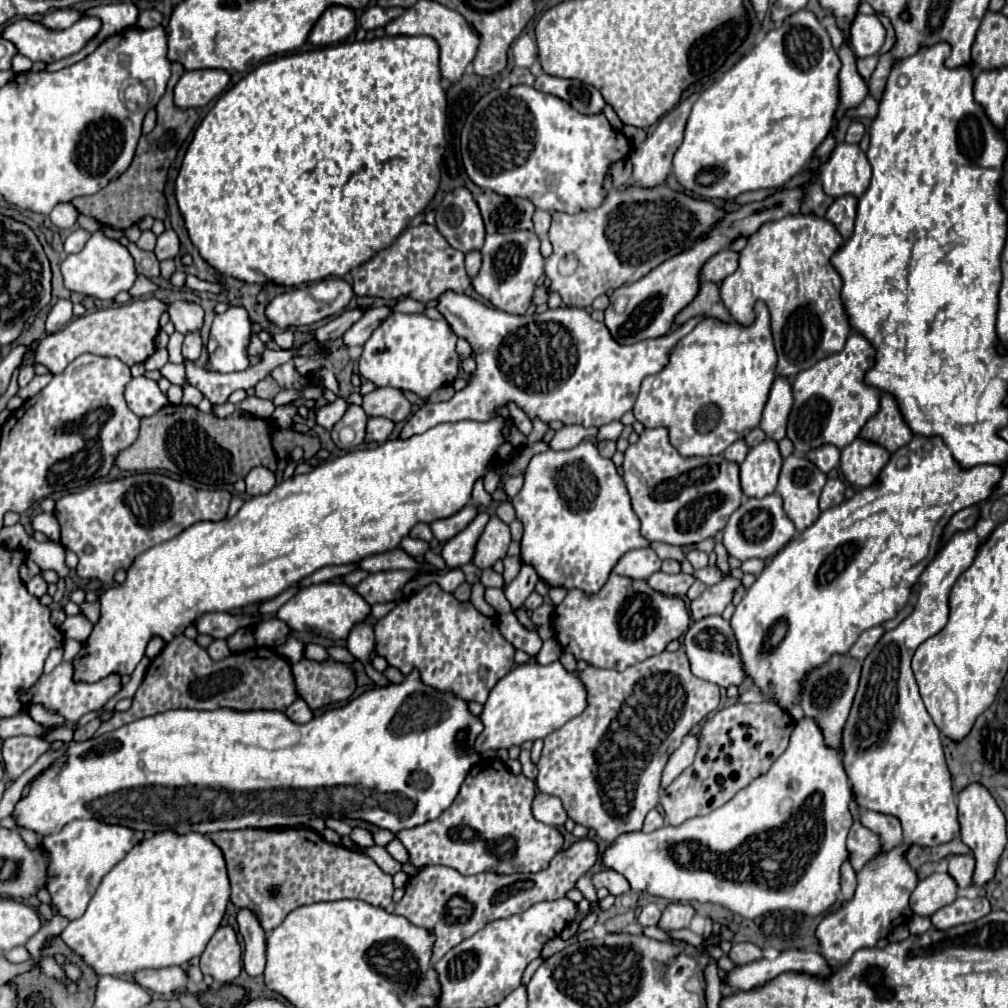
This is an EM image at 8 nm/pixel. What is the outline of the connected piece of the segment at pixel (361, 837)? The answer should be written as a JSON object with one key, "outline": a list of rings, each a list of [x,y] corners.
{"outline":[[[353,828],[353,832],[349,834],[349,838],[357,844],[357,846],[363,846],[363,848],[371,848],[371,846],[375,846],[375,840],[373,840],[373,834],[367,830],[367,828]]]}

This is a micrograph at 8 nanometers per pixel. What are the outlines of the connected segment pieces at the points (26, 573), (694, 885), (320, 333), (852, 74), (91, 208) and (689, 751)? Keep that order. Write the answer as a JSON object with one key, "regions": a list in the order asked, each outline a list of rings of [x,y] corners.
{"regions":[[[[27,560],[27,562],[21,566],[21,570],[19,570],[23,582],[29,582],[29,580],[31,580],[33,576],[37,576],[39,572],[41,572],[41,568],[39,568],[35,562],[31,562],[31,560]]],[[[811,718],[795,724],[789,748],[765,776],[739,790],[733,800],[707,816],[687,820],[681,826],[663,826],[651,834],[631,832],[609,842],[599,858],[605,868],[625,876],[633,892],[647,892],[667,900],[699,900],[727,906],[729,910],[757,918],[775,910],[799,910],[809,916],[827,912],[837,900],[839,868],[847,858],[845,838],[851,828],[851,786],[835,750],[823,744],[821,730]]],[[[355,306],[355,308],[349,308],[345,312],[341,312],[337,318],[333,318],[329,324],[321,326],[315,330],[315,336],[319,342],[329,342],[333,338],[339,338],[343,336],[363,314],[367,312],[367,308],[363,306]]],[[[841,46],[839,50],[843,68],[839,72],[839,82],[841,82],[841,104],[837,110],[837,116],[843,116],[843,112],[847,108],[855,108],[863,102],[863,98],[867,96],[867,84],[865,80],[859,76],[857,66],[855,66],[855,56],[851,52],[849,46]]],[[[173,62],[173,74],[169,78],[167,92],[157,104],[157,126],[151,134],[143,136],[143,142],[139,144],[139,148],[135,152],[135,158],[131,162],[131,166],[127,168],[127,172],[123,172],[117,180],[109,182],[97,194],[81,196],[81,198],[73,200],[73,206],[81,214],[91,216],[101,224],[111,224],[119,230],[125,230],[125,228],[137,224],[143,216],[153,216],[155,220],[165,220],[167,202],[165,202],[165,196],[163,196],[163,188],[165,188],[165,180],[167,180],[167,170],[169,170],[173,158],[177,156],[177,150],[181,148],[185,138],[191,134],[191,130],[193,130],[193,126],[199,118],[195,110],[191,110],[191,108],[189,110],[179,110],[173,104],[173,86],[181,78],[183,72],[185,72],[183,66]]],[[[687,734],[683,738],[683,744],[671,754],[671,758],[663,770],[663,782],[661,782],[663,788],[669,786],[687,766],[691,766],[697,750],[699,750],[699,734]]]]}

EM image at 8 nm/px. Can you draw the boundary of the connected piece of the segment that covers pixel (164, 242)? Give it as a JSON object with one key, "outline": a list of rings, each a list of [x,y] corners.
{"outline":[[[165,230],[157,238],[155,256],[157,256],[157,260],[173,260],[177,254],[179,254],[179,238],[173,230]]]}

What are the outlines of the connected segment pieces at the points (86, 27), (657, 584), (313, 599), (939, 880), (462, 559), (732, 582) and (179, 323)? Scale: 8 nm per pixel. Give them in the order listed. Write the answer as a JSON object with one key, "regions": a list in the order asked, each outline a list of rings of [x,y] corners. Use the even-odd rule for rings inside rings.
{"regions":[[[[21,18],[21,20],[15,20],[11,24],[7,24],[1,32],[1,36],[9,42],[15,44],[17,52],[31,58],[33,62],[35,60],[43,60],[43,62],[53,62],[53,60],[61,60],[65,56],[71,56],[75,52],[79,52],[101,28],[101,20],[99,18],[81,18],[79,22],[75,22],[75,26],[67,28],[67,30],[51,30],[47,26],[43,26],[41,22],[35,22],[35,20],[29,20],[29,18]]],[[[655,572],[647,582],[657,592],[663,592],[663,594],[669,594],[669,596],[685,596],[695,580],[697,580],[695,576],[683,574],[683,572],[679,572],[679,574]]],[[[323,582],[323,584],[311,584],[299,590],[287,604],[279,608],[277,618],[289,624],[297,632],[319,630],[319,636],[323,638],[343,640],[349,636],[349,630],[353,628],[353,624],[363,622],[369,612],[371,612],[371,606],[351,586],[343,582]]],[[[931,874],[917,884],[911,894],[911,910],[919,916],[931,916],[957,898],[957,884],[949,874]]],[[[479,512],[475,516],[475,520],[463,532],[459,532],[455,538],[451,538],[443,544],[441,556],[447,564],[447,568],[465,566],[465,564],[471,562],[471,558],[475,556],[475,542],[479,540],[479,534],[483,532],[487,522],[489,522],[489,514]]],[[[727,576],[719,584],[709,586],[689,606],[693,620],[701,620],[701,618],[707,618],[707,616],[715,616],[715,614],[719,616],[719,614],[723,614],[725,606],[731,604],[731,598],[733,598],[733,594],[737,592],[739,586],[741,586],[741,580],[737,580],[733,576]]],[[[187,300],[171,302],[167,306],[167,312],[169,312],[169,318],[171,318],[175,330],[181,334],[203,328],[203,308],[195,302],[187,302]]]]}

